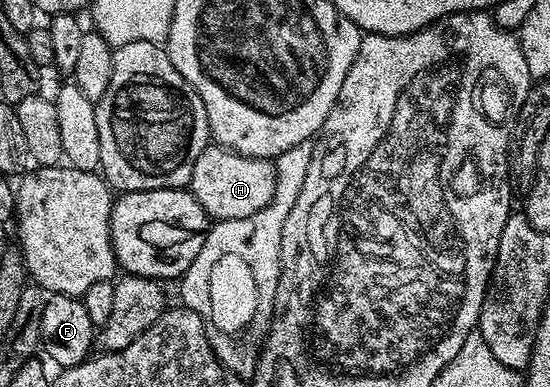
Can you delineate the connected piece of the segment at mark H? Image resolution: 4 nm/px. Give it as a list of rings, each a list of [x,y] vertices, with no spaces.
[[[211,143],[195,159],[195,171],[187,186],[194,199],[203,207],[203,211],[214,222],[231,219],[247,219],[271,203],[277,186],[277,166],[272,160],[263,157],[244,157],[234,149],[223,149]]]

